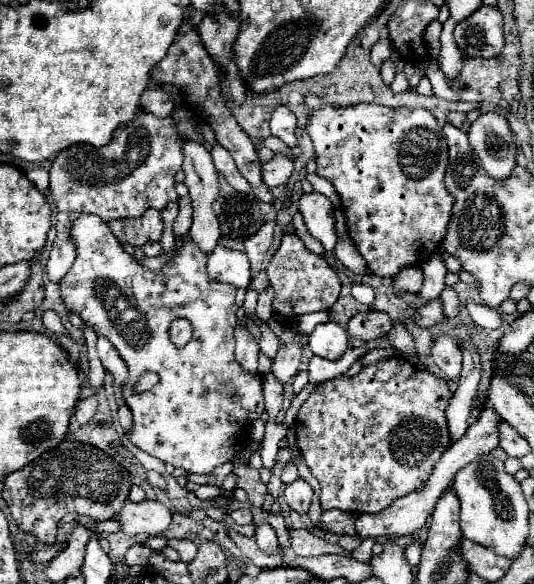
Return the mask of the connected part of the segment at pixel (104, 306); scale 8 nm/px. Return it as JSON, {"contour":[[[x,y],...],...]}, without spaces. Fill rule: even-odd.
{"contour":[[[79,216],[71,228],[71,240],[75,244],[77,258],[67,276],[59,282],[61,298],[67,312],[77,314],[97,332],[97,336],[107,338],[129,368],[129,380],[123,386],[125,402],[133,412],[133,430],[129,432],[129,440],[151,456],[195,474],[211,474],[213,468],[231,462],[243,446],[243,432],[253,420],[261,418],[265,410],[261,376],[257,372],[245,372],[233,354],[237,288],[211,280],[205,268],[207,256],[189,240],[185,240],[183,248],[179,248],[179,254],[173,256],[169,266],[157,274],[139,264],[135,256],[127,254],[99,216]],[[175,318],[187,318],[193,326],[193,338],[183,348],[173,346],[167,334],[169,324]],[[145,372],[155,372],[159,382],[151,390],[139,394],[135,392],[135,384]]]}

